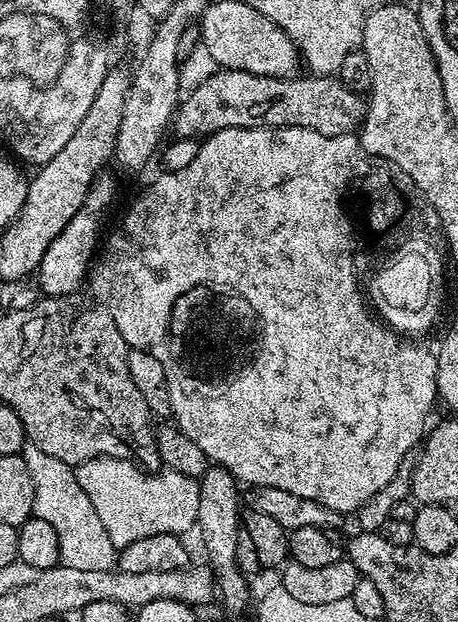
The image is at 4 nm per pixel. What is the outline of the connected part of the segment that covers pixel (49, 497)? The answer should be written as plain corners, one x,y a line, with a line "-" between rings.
28,441
20,456
35,485
34,516
50,522
59,536
60,564
78,570
111,569
117,559
117,548
109,538
95,505
79,485
72,464
59,461

